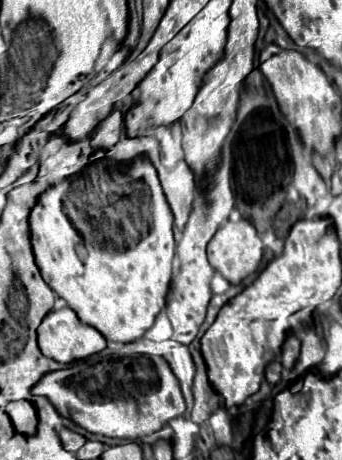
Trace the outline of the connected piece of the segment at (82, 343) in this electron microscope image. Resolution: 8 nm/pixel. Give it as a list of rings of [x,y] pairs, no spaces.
[[[65,306],[51,310],[37,328],[39,350],[61,364],[87,358],[105,348],[105,338],[91,326],[83,324],[77,314]]]

